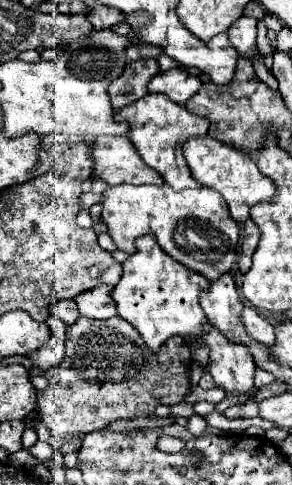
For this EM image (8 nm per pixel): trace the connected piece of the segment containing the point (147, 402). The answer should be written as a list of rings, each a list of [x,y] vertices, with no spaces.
[[[120,315],[112,319],[104,319],[104,321],[80,317],[72,327],[68,327],[64,359],[60,361],[60,365],[44,373],[48,379],[48,389],[38,393],[38,409],[42,415],[42,423],[46,423],[46,427],[54,435],[62,439],[70,439],[74,437],[74,433],[100,431],[114,419],[146,417],[158,405],[180,403],[190,389],[188,367],[192,363],[192,353],[182,337],[170,337],[162,347],[164,349],[160,353],[152,353],[144,345],[140,333]]]

